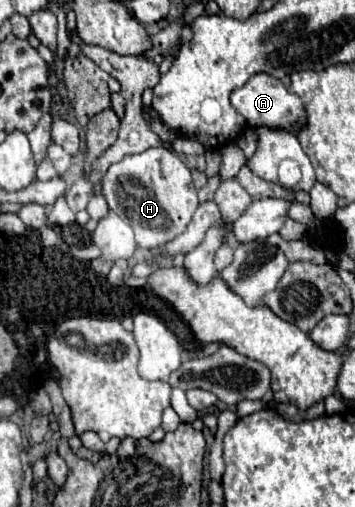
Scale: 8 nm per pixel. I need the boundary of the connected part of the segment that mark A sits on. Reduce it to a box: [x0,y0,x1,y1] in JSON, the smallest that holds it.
[230,74,306,134]

